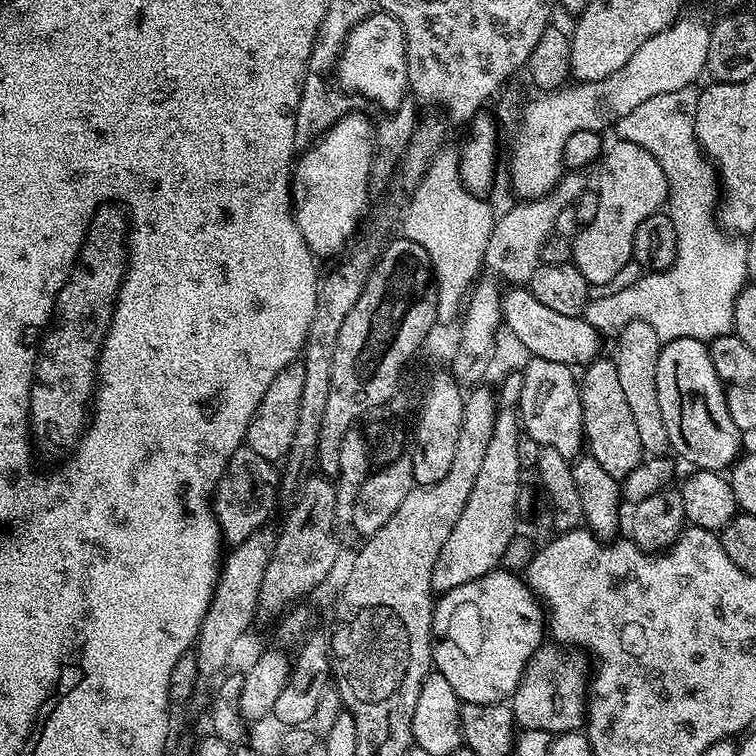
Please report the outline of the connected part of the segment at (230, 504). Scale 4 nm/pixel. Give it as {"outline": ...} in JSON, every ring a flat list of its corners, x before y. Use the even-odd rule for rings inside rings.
{"outline":[[242,446,232,456,213,495,213,512,220,527,221,537,235,546,250,534,265,527,280,492,280,474,269,460]]}

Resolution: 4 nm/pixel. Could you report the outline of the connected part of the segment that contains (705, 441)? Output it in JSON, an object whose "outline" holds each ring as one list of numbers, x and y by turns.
{"outline":[[678,338,667,341,661,347,658,358,658,406,662,406,671,451,689,460,693,469,723,473,736,463,742,452,742,433,738,426,734,426,734,418,730,418,726,394,705,341]]}

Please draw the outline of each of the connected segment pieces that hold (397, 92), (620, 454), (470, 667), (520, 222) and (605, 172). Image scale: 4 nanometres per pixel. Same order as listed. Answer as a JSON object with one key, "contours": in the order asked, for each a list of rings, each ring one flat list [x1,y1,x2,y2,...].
{"contours":[[[378,10,348,32,337,60,337,83,352,94,356,92,372,100,383,111,391,112,408,94,408,55,401,24,392,15]],[[604,359,593,360,583,369,584,376,582,372,578,380,586,452,601,464,602,470,606,470,610,478,623,482,626,474,630,474,630,470,634,470,634,466,638,466,645,459,646,453,618,379,615,359]],[[500,571,487,572,482,578,443,593,434,604,434,668,454,686,465,704,507,701,529,658,541,647,540,639,546,636,546,616,532,589,514,573]],[[580,170,565,171,552,191,539,196,537,200,520,200,509,212,500,212,495,217,493,232,486,245,483,267,487,270,489,268,494,275,509,280,509,285,527,285,540,264,542,242,546,242,546,238,553,235,559,212,573,207,579,196,589,187,584,175]],[[617,139,615,143,609,152,607,149,603,153,599,165,598,214,594,222,583,225,572,240,571,263,589,286,609,283,618,270,633,261,632,247,638,226,642,226,650,214,661,211,668,199,668,179,654,154,634,142]]]}

